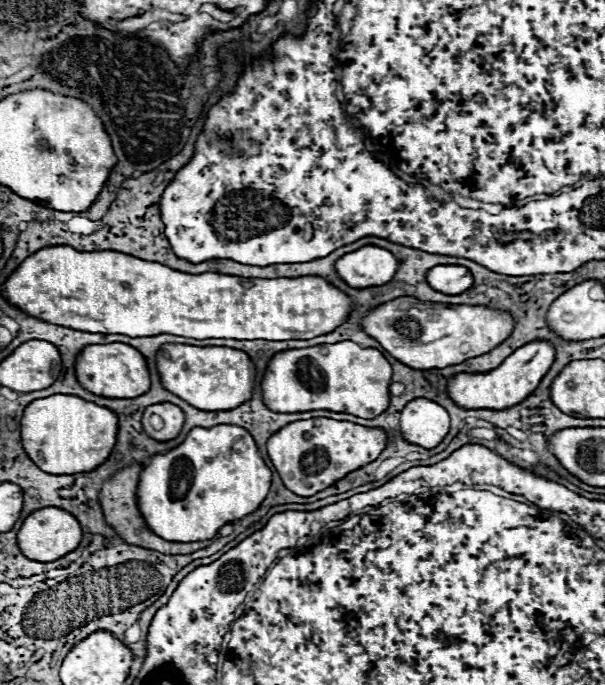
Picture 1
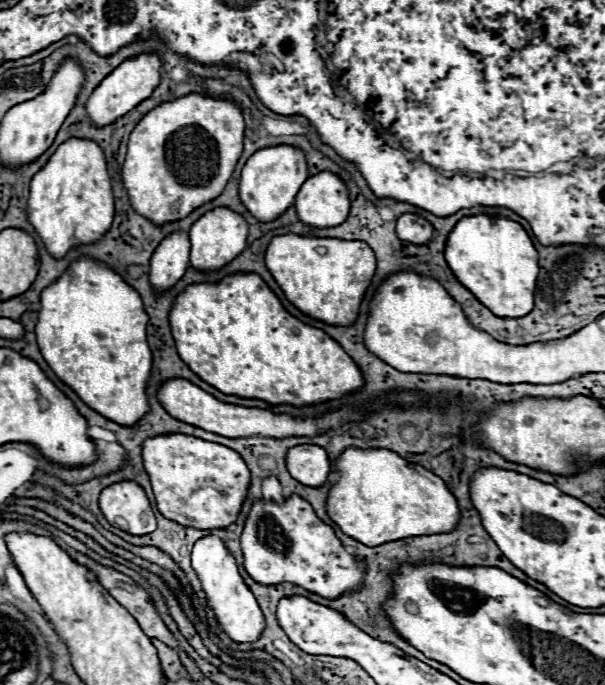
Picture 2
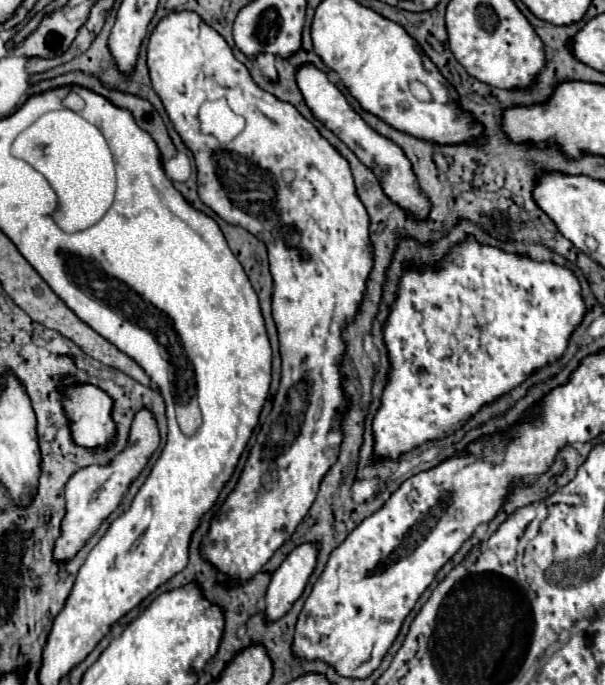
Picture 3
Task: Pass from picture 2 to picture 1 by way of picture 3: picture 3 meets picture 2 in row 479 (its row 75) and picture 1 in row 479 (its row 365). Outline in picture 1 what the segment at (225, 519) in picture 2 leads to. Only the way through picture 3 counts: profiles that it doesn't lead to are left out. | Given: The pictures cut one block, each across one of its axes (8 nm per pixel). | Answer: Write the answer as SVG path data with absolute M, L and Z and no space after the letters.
M310 418L280 428L270 436L266 446L284 486L298 496L314 496L342 480L346 474L374 462L386 448L386 432L382 428L366 428L332 418Z

